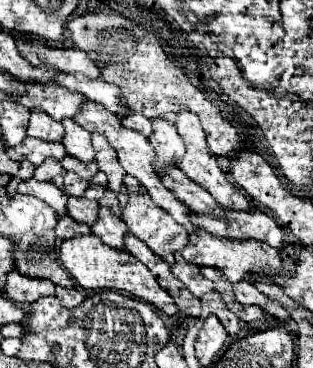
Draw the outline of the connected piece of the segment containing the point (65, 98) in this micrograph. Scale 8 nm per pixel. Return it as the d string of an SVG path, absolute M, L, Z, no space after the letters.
M47 82L47 84L31 84L25 90L25 96L31 98L31 102L51 114L57 122L63 118L75 118L79 114L79 106L87 102L87 98L79 92L71 92L63 88L57 82Z

